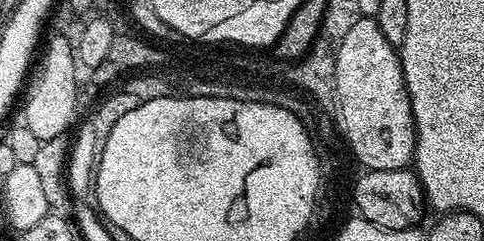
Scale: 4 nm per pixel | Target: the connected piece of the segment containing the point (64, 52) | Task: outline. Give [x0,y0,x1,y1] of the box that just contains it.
[24,32,80,142]

